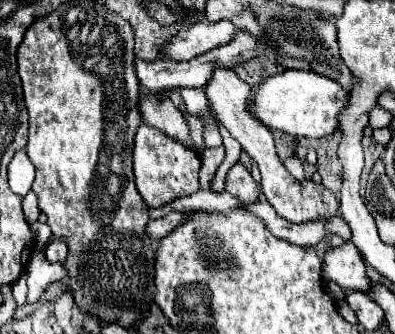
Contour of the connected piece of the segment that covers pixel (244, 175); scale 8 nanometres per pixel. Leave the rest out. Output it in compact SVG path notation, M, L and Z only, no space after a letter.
M239 162L227 173L225 190L235 198L239 198L243 204L257 202L257 196L261 194L259 186L251 178L249 170Z

